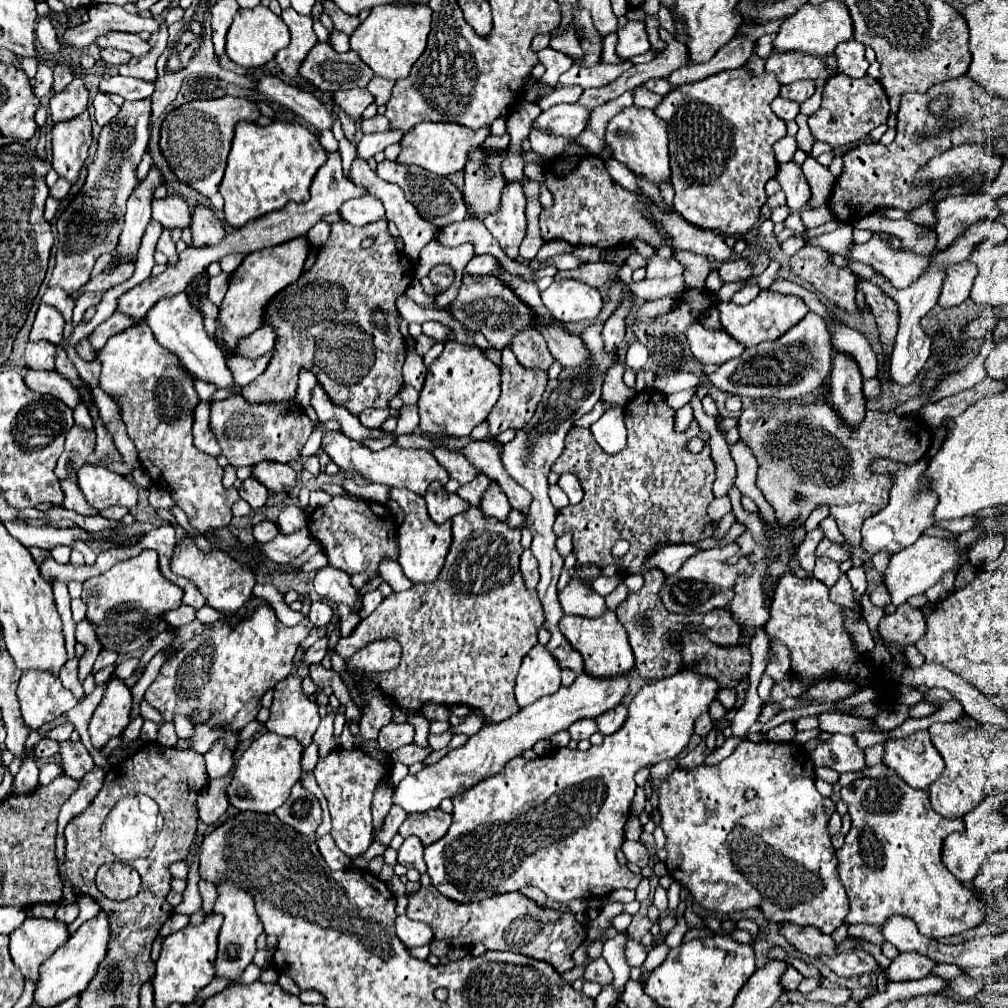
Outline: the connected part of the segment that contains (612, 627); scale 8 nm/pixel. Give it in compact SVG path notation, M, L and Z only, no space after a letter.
M606 611L604 615L596 619L588 617L576 617L576 615L564 615L560 619L560 631L566 635L566 639L576 647L584 657L584 669L590 675L596 677L614 677L628 673L634 667L634 655L628 643L628 633L618 623L618 617L614 611Z

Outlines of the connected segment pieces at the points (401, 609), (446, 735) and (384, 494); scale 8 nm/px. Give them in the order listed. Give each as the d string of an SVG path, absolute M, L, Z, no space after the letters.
M470 507L452 519L452 545L446 563L434 583L426 587L410 587L408 591L388 595L374 613L360 621L350 637L336 643L336 653L348 659L354 651L364 647L368 641L392 637L402 645L402 661L396 671L388 675L368 675L372 681L380 683L380 689L394 699L404 711L420 711L426 703L436 705L466 705L472 709L482 709L492 723L510 719L520 711L514 687L516 675L524 655L538 643L538 629L544 623L542 603L536 591L524 587L518 559L524 551L520 545L520 531L510 529L498 519L486 517L480 507Z
M450 729L448 731L444 731L444 733L440 733L440 735L432 735L430 733L430 737L428 737L428 743L430 743L430 747L432 749L444 749L448 743L450 743Z
M348 481L344 485L348 491L362 495L368 501L378 501L378 503L386 503L388 501L388 487L384 485L356 485L352 481Z

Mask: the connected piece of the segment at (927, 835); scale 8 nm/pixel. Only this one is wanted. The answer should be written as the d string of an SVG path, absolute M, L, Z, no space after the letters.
M900 777L884 779L858 779L842 787L842 801L848 805L852 817L852 829L846 835L844 847L836 851L838 857L838 875L850 899L850 913L846 915L848 925L872 923L882 925L888 915L900 913L916 921L918 929L926 937L948 937L980 925L986 917L986 905L980 903L942 863L940 851L942 841L952 831L964 829L962 819L946 819L930 807L926 791L916 791L908 787Z

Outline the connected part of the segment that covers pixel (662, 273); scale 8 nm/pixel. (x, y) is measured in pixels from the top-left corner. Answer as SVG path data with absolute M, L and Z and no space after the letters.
M654 255L652 259L648 259L646 263L646 277L676 277L676 275L684 275L684 265L676 261L676 257L670 259L662 259L658 255Z

